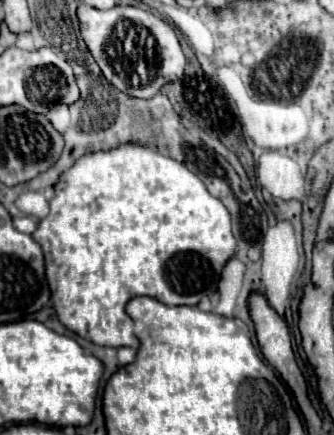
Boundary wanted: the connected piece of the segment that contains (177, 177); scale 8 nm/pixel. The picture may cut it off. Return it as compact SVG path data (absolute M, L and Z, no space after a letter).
M126 144L126 146L120 146L116 150L108 150L108 152L84 154L68 172L64 172L60 176L60 182L56 184L56 194L50 200L50 214L44 220L40 220L32 238L44 250L46 280L48 280L50 290L52 290L52 300L54 300L58 320L68 330L76 332L78 336L82 336L82 338L98 344L98 346L112 346L112 348L128 346L134 350L138 350L140 340L134 334L134 320L126 314L126 304L132 298L152 296L166 306L182 306L182 304L196 306L204 296L210 296L218 290L222 268L236 252L236 238L232 234L232 216L230 216L228 208L206 190L204 182L194 172L190 172L184 164L180 164L168 156L162 156L156 150L150 150L146 146L134 146L134 144Z

